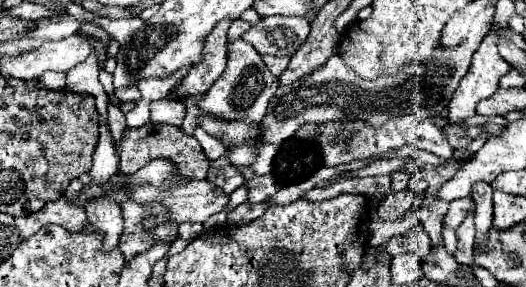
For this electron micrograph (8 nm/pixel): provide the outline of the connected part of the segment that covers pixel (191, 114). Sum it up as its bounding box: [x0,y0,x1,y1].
[182,97,206,135]

